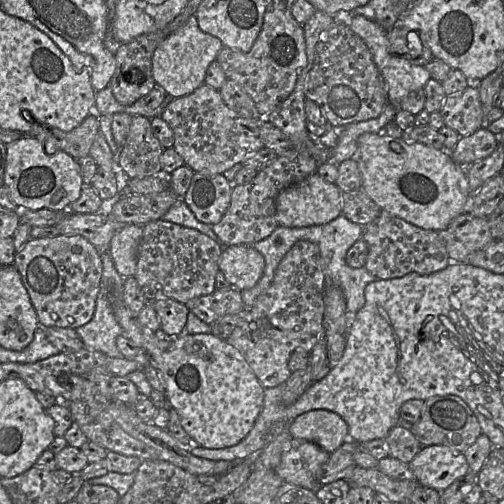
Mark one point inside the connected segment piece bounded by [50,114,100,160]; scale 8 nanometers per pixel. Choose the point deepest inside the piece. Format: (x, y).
(77, 143)

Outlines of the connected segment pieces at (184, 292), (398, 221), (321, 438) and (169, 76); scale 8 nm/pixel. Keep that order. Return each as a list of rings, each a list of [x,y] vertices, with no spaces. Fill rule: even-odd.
[[[157,220],[146,224],[138,250],[137,280],[148,301],[171,298],[187,304],[217,290],[216,275],[224,246],[200,231]]]
[[[381,210],[374,221],[362,227],[361,239],[368,246],[364,267],[378,279],[400,278],[412,272],[429,275],[452,262],[438,231],[422,229],[387,211]]]
[[[311,410],[297,416],[290,424],[293,439],[304,439],[333,453],[349,439],[347,423],[335,412]]]
[[[195,15],[168,35],[158,45],[152,56],[152,75],[156,86],[162,88],[172,98],[179,98],[191,94],[204,84],[209,65],[216,60],[223,43],[208,33],[203,32]]]

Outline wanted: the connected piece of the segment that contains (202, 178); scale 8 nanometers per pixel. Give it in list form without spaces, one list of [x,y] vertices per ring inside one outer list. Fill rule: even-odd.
[[[194,172],[190,187],[181,200],[200,222],[213,226],[228,210],[232,189],[233,184],[223,174]]]

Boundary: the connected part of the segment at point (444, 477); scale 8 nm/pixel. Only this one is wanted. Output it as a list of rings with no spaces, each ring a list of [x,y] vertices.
[[[443,445],[422,447],[409,467],[420,486],[439,492],[469,472],[464,453]]]

